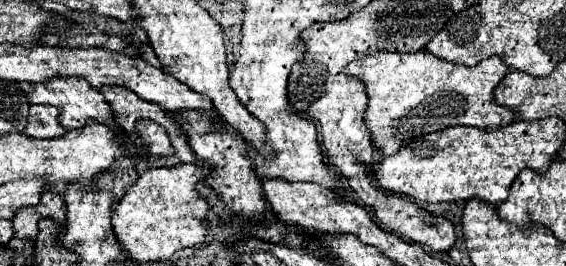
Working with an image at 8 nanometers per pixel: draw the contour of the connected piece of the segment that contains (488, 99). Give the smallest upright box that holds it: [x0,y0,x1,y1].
[345,51,517,155]

